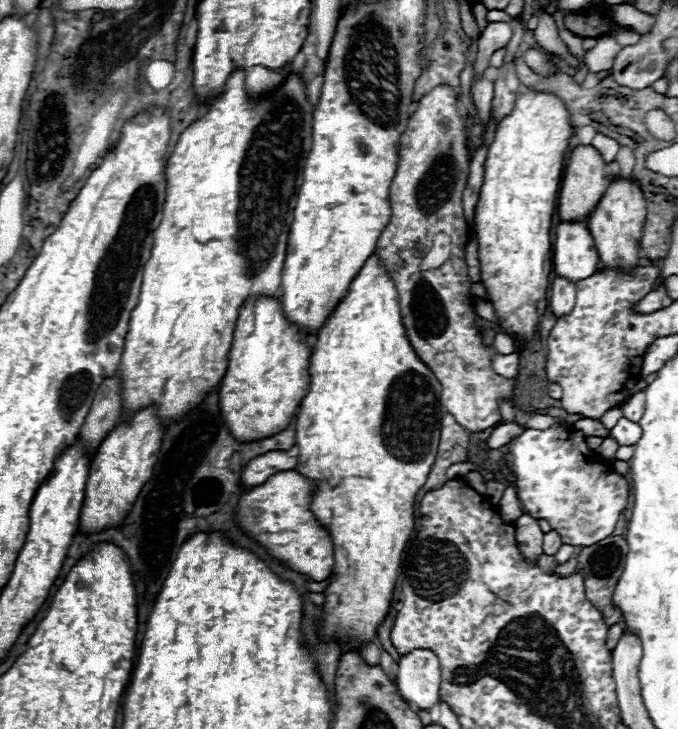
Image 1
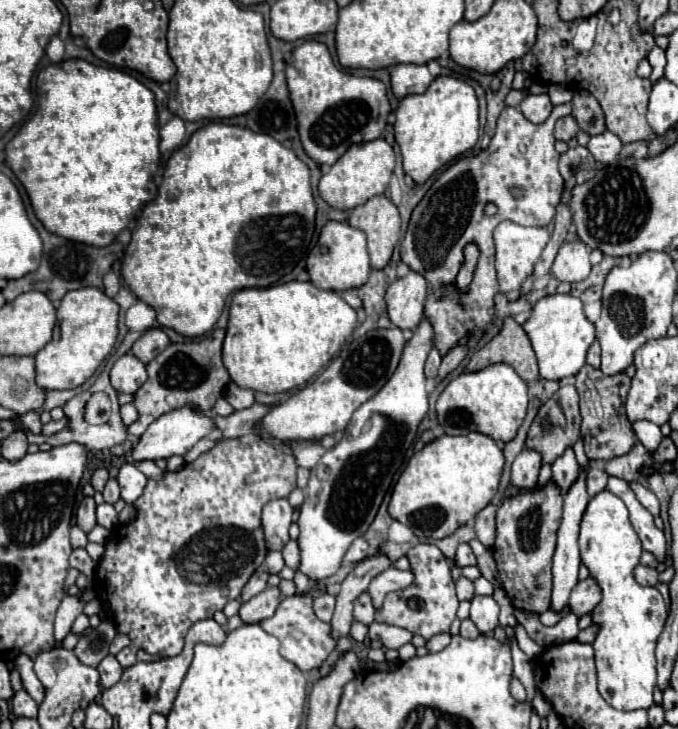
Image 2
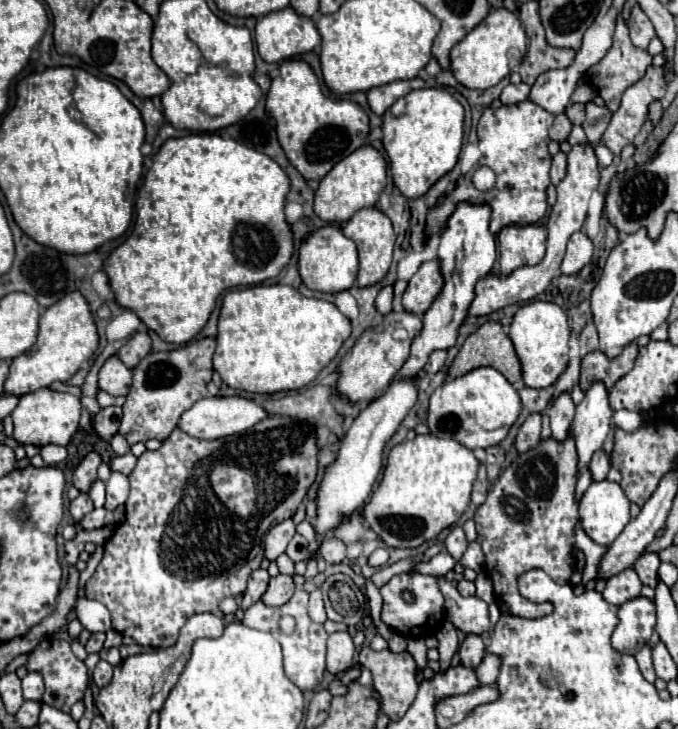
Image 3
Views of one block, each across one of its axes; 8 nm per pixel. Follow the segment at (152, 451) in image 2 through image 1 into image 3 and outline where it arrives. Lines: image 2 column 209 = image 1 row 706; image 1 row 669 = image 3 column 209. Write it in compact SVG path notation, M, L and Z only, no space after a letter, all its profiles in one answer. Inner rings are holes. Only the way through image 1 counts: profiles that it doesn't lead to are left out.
M214 396L214 398L202 398L198 400L190 410L186 410L182 414L180 420L180 428L194 436L194 438L204 438L204 440L216 440L216 438L224 438L224 436L232 436L236 432L244 432L250 430L250 426L256 426L258 422L262 422L264 418L268 418L268 412L262 404L258 404L252 398L244 398L244 396Z

